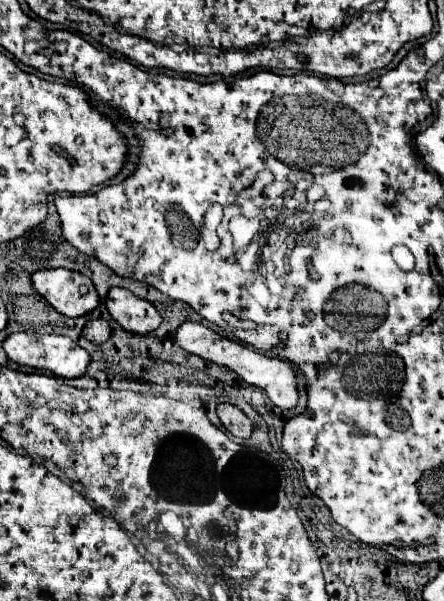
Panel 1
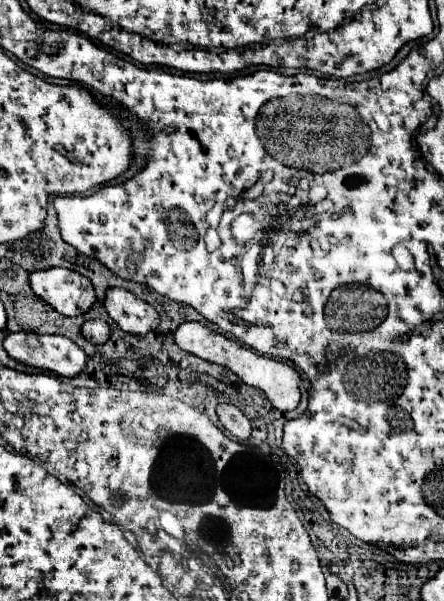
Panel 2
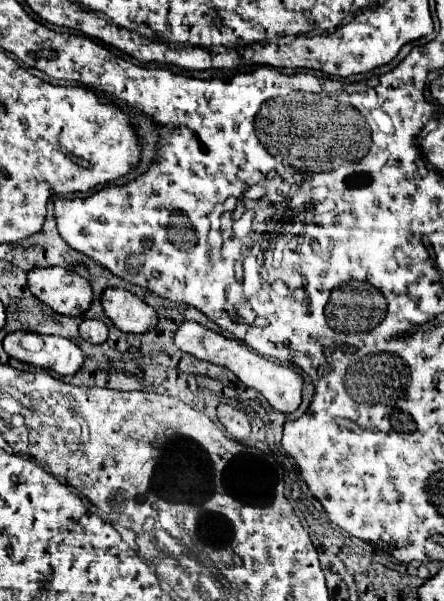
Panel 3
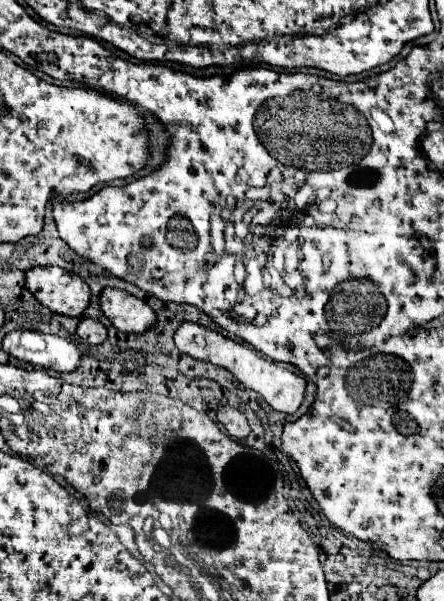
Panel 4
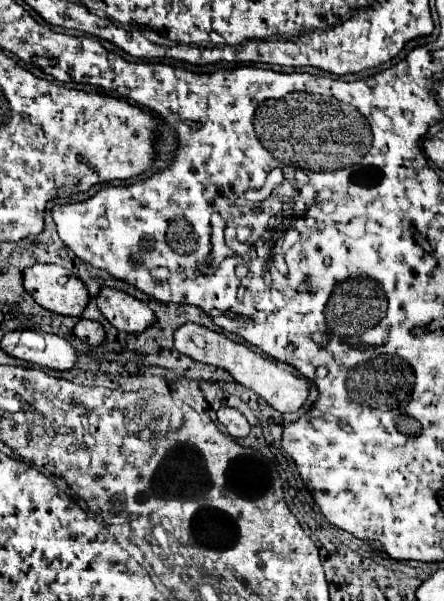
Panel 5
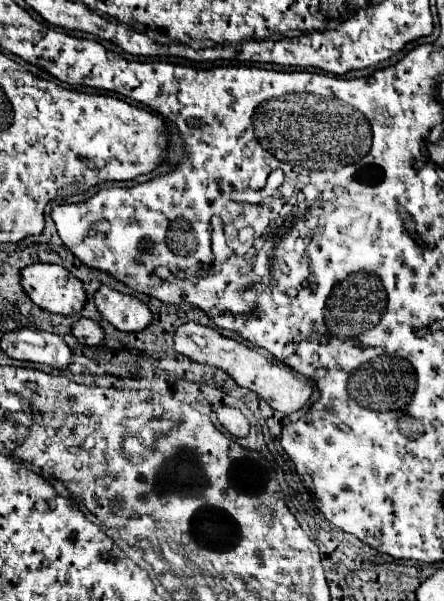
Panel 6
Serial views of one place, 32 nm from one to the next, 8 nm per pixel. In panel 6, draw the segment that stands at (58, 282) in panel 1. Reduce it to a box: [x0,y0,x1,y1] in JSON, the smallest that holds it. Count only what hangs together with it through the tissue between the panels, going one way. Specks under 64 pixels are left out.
[20,264,86,314]

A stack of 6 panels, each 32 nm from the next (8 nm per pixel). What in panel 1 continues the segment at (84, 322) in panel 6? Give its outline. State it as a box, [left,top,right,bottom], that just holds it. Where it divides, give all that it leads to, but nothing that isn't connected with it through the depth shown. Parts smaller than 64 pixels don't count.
[84,320,110,344]

